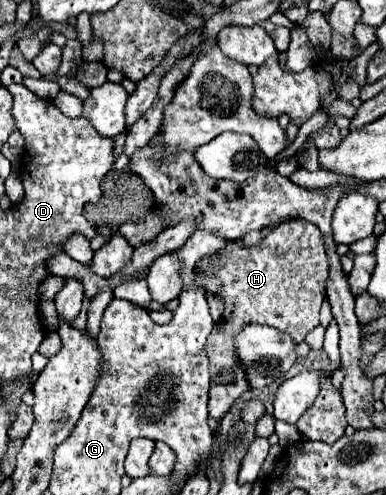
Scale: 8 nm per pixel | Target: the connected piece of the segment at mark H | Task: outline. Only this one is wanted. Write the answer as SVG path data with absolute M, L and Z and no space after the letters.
M296 218L280 224L260 242L260 246L244 248L236 242L230 242L220 250L222 256L224 252L228 258L216 276L224 282L220 296L226 302L226 310L206 340L206 356L210 360L208 412L216 420L222 420L234 400L240 398L234 336L246 324L260 322L278 326L278 322L284 322L284 332L288 332L296 342L302 342L306 334L318 326L318 312L326 296L328 280L328 260L322 234L318 226L306 220Z

